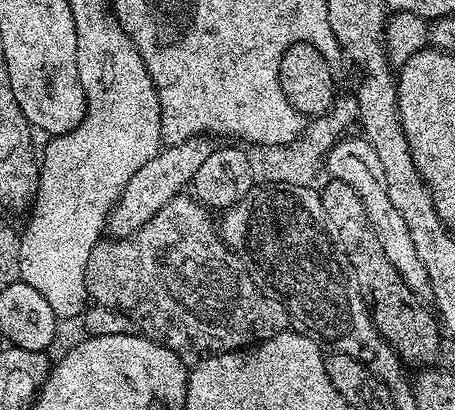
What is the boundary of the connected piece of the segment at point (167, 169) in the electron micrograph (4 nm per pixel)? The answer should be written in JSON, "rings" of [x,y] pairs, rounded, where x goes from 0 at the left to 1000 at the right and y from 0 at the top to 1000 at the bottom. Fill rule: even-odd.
{"rings":[[[437,332],[413,346],[349,363],[347,376],[334,380],[334,390],[325,390],[325,400],[316,400],[316,410],[308,410],[308,420],[299,420],[299,429],[290,429],[290,439],[281,439],[268,463],[259,495],[242,517],[240,568],[244,563],[251,580],[286,580],[316,546],[325,546],[325,537],[334,537],[334,527],[343,527],[343,517],[369,498],[369,488],[393,480],[407,466],[400,461],[407,454],[411,461],[424,446],[440,400],[448,400],[457,373],[453,346],[451,334]]]}

